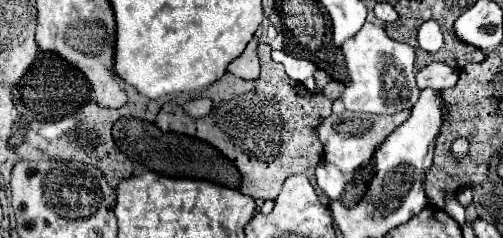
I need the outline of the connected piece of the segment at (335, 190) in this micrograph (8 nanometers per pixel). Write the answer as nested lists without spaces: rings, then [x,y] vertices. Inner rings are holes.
[[[322,160],[316,168],[316,180],[318,180],[318,186],[330,198],[340,198],[340,194],[344,190],[344,176],[334,164],[330,164],[328,160]]]

